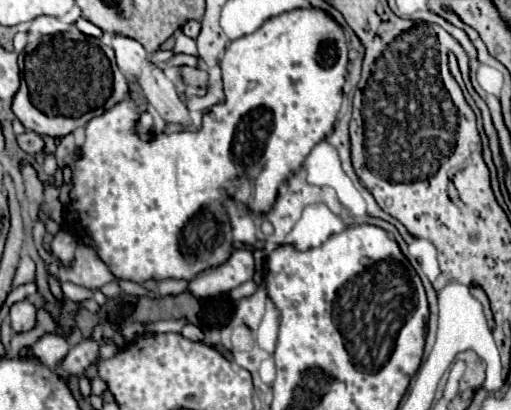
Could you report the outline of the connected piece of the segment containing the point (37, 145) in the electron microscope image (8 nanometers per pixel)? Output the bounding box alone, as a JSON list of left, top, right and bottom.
[16,131,44,155]

